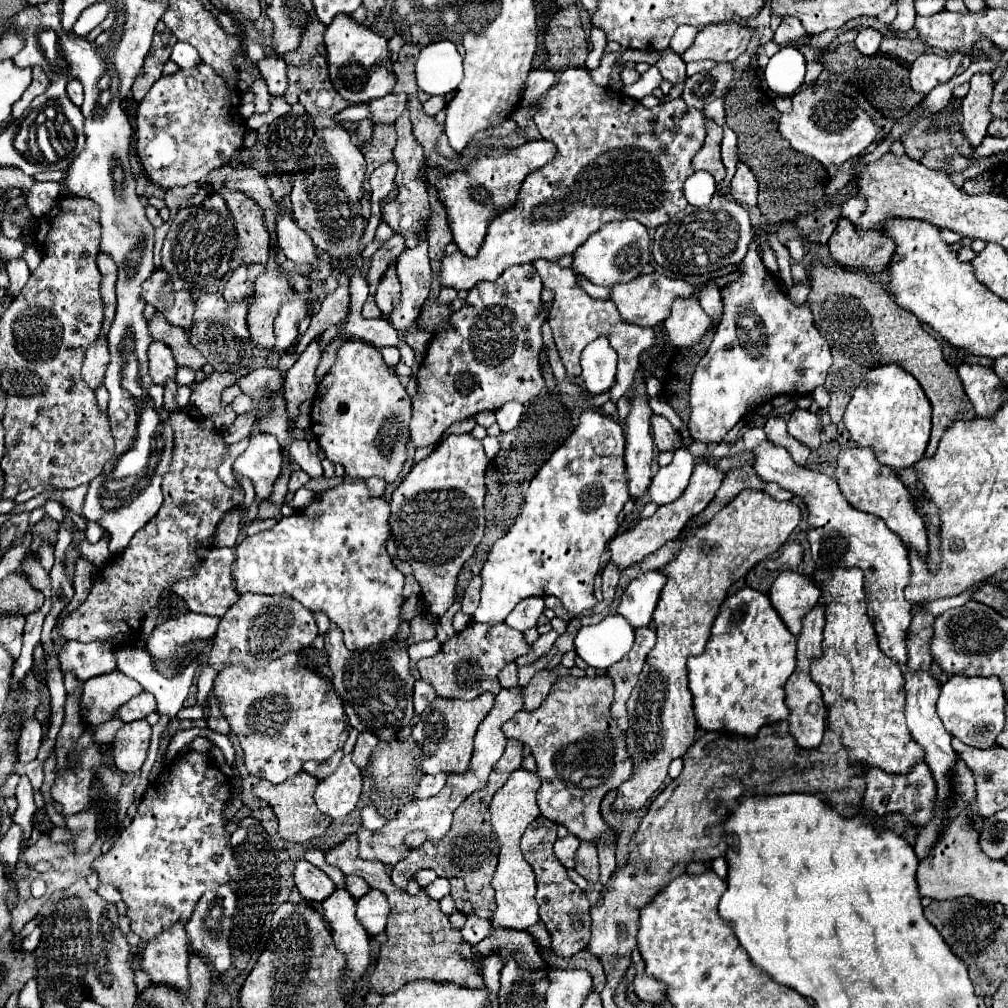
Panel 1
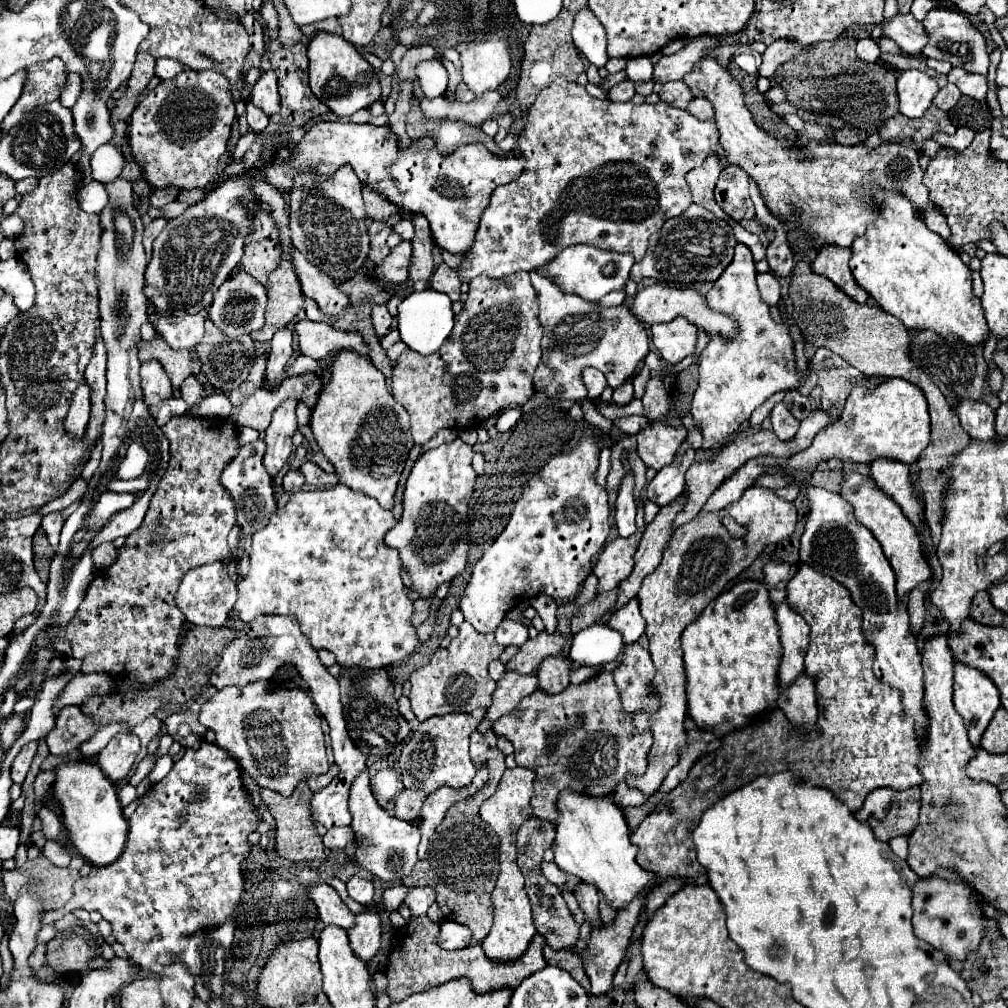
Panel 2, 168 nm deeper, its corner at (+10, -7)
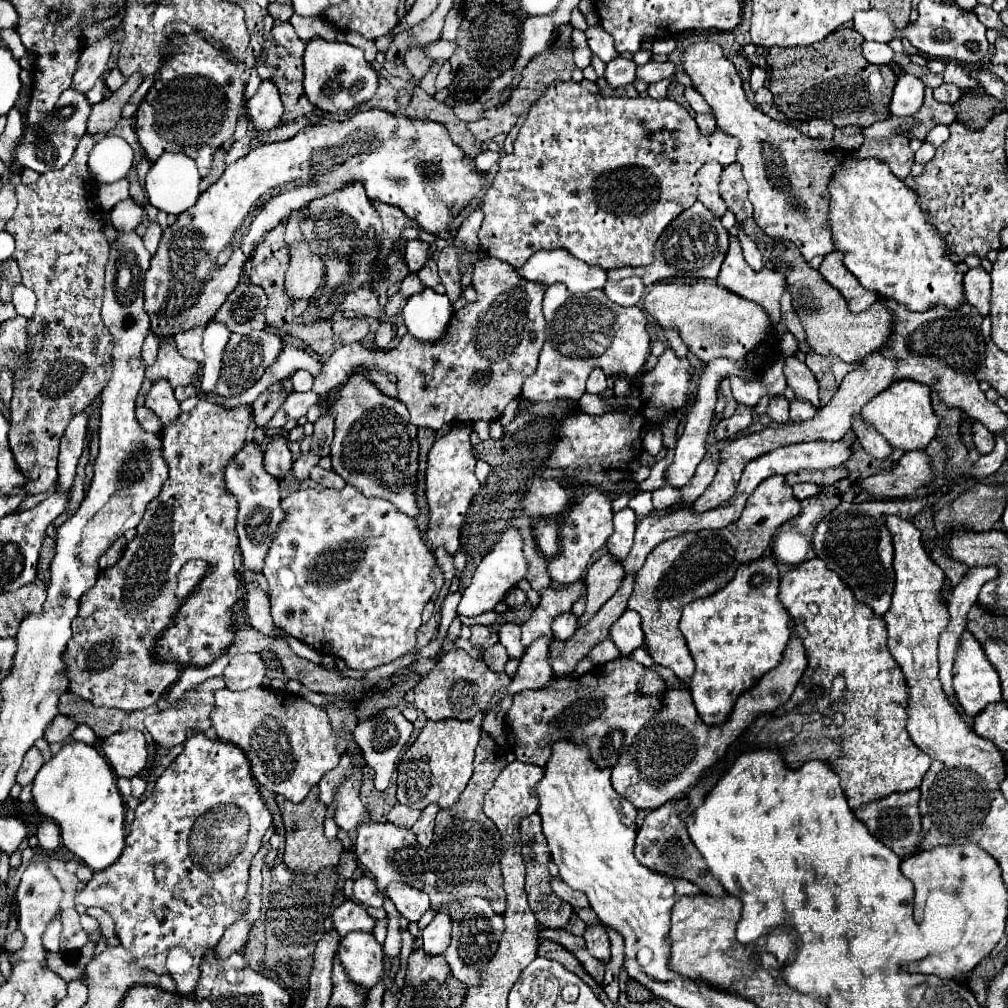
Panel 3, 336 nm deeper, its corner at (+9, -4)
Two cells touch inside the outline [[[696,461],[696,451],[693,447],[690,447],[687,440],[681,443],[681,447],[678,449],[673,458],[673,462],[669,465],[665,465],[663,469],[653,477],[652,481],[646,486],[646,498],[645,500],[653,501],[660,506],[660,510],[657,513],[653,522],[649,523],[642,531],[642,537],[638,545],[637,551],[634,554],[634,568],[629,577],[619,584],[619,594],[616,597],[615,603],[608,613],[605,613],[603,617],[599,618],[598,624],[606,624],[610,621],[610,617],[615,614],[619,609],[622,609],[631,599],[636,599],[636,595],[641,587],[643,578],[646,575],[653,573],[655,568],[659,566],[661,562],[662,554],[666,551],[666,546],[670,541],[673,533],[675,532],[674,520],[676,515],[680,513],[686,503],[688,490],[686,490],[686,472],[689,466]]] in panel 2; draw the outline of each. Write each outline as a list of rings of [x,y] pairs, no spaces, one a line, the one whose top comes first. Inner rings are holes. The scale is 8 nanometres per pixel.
[[[687,440],[681,443],[673,458],[673,462],[665,465],[646,486],[645,500],[653,501],[660,507],[669,505],[671,501],[680,497],[686,490],[686,472],[696,461],[696,451],[690,447]]]
[[[684,490],[683,494],[680,497],[677,497],[676,500],[671,501],[669,505],[660,507],[659,512],[653,522],[649,523],[646,528],[642,531],[642,537],[640,538],[640,543],[638,545],[637,551],[634,554],[634,568],[632,573],[629,574],[629,577],[619,584],[619,594],[616,597],[615,603],[608,613],[605,613],[603,617],[599,618],[598,624],[606,624],[610,621],[610,617],[615,614],[619,609],[622,609],[631,599],[636,599],[636,595],[641,587],[643,578],[646,575],[653,573],[655,568],[659,566],[661,562],[662,554],[666,551],[666,546],[670,541],[673,533],[675,532],[674,520],[676,515],[680,513],[686,503],[688,495],[688,490]]]

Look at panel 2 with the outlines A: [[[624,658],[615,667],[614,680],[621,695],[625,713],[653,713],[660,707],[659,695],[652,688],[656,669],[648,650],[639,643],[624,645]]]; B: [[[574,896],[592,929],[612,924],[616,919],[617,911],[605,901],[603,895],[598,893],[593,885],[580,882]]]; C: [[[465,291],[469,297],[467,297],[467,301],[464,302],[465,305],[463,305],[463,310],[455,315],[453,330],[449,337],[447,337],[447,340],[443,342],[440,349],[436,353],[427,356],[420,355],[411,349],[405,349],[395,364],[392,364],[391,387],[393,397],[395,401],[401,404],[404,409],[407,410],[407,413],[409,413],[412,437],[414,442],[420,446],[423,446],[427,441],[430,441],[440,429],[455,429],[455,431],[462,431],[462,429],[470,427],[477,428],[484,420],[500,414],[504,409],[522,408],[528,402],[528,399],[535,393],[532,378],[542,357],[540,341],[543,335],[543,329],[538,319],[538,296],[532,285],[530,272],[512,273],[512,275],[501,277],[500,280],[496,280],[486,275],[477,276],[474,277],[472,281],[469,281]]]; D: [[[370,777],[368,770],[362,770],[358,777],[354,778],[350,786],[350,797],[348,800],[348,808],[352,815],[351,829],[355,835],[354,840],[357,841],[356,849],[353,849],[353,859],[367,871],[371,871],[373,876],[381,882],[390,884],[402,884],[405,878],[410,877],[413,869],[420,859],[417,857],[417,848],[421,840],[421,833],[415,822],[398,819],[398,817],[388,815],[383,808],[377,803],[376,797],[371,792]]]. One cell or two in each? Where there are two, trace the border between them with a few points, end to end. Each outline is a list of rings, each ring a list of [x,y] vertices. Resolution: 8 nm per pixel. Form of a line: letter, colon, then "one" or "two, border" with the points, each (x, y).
A: one
B: two, border (598, 893), (598, 916), (602, 924)
C: one
D: one

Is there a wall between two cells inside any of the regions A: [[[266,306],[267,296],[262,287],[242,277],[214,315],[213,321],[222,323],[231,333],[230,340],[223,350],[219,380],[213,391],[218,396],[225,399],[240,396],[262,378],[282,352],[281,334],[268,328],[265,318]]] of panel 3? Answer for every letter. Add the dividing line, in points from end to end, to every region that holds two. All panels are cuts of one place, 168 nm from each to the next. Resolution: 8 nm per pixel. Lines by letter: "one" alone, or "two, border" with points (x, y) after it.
A: two, border (267, 328), (253, 330), (246, 334), (231, 333)

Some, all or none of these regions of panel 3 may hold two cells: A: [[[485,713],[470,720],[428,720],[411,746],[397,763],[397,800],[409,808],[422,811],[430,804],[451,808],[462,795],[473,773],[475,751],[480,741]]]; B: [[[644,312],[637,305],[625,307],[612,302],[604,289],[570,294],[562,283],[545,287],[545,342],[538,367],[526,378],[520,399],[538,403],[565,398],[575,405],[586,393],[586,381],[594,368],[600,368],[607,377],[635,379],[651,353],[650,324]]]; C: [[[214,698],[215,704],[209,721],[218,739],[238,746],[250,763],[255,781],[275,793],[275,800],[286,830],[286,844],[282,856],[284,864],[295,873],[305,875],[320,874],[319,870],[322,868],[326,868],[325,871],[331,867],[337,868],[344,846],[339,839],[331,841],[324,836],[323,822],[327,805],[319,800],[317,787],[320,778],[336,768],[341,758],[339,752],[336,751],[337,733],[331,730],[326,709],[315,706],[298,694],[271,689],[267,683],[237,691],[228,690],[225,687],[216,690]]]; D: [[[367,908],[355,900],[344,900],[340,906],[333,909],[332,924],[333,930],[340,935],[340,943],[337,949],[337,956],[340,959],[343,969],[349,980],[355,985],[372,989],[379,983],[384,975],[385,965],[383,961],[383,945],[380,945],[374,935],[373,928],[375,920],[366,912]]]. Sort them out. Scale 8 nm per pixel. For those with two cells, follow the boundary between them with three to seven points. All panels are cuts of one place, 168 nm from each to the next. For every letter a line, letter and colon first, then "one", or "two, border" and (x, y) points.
A: one
B: one
C: two, border (316, 786), (299, 802), (291, 801), (279, 793), (275, 795)
D: two, border (370, 933), (368, 931), (352, 930), (341, 937)

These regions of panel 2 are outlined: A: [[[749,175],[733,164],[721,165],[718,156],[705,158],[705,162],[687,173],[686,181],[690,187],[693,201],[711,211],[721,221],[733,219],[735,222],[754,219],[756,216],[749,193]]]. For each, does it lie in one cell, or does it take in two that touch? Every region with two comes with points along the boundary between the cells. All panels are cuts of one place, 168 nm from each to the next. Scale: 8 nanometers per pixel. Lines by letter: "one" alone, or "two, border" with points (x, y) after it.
A: two, border (724, 166), (715, 181), (713, 198), (716, 204), (730, 218)

